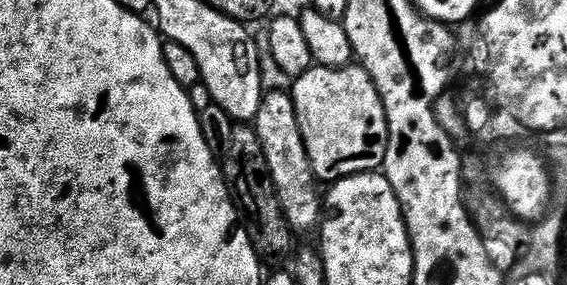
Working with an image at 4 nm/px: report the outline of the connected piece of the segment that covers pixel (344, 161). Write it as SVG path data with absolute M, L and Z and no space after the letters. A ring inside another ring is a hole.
M314 65L302 75L295 76L290 90L294 109L298 117L298 129L306 145L308 160L317 180L331 185L351 175L361 175L367 171L379 172L384 165L388 144L388 122L382 97L367 71L359 65L347 67L322 67Z

